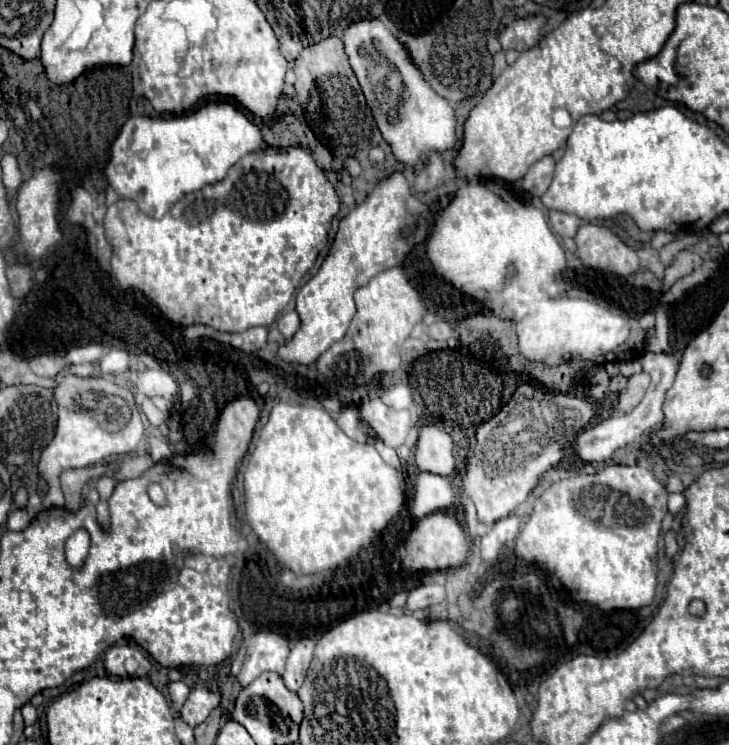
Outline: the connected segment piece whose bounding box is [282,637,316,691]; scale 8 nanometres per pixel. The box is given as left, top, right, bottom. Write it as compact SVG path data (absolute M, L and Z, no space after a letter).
M312 637L298 639L292 645L292 651L290 651L290 657L288 657L288 663L286 663L286 673L282 675L284 683L288 685L288 689L292 689L292 691L300 689L300 683L304 681L308 665L312 661L314 645L316 645L316 641Z

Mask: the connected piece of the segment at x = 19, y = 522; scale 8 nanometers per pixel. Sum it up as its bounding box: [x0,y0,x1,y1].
[6,509,32,531]

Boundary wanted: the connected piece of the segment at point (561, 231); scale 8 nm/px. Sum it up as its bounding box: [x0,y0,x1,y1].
[550,211,582,237]

